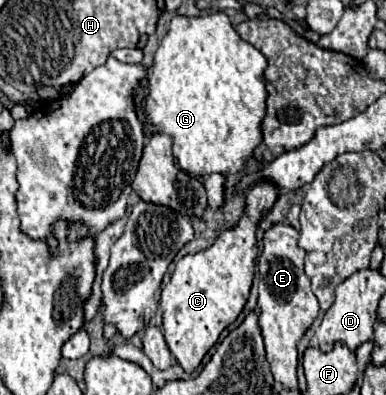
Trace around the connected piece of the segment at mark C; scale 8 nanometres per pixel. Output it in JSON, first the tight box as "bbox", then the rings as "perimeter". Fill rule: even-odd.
{"bbox":[162,182,278,374],"perimeter":[[[272,182],[252,186],[246,194],[246,214],[242,220],[234,228],[222,232],[210,248],[196,254],[186,254],[176,264],[170,284],[162,290],[162,332],[170,352],[188,374],[216,344],[222,330],[238,318],[248,300],[258,256],[256,228],[260,218],[276,202],[278,192],[278,186],[272,186]]]}

